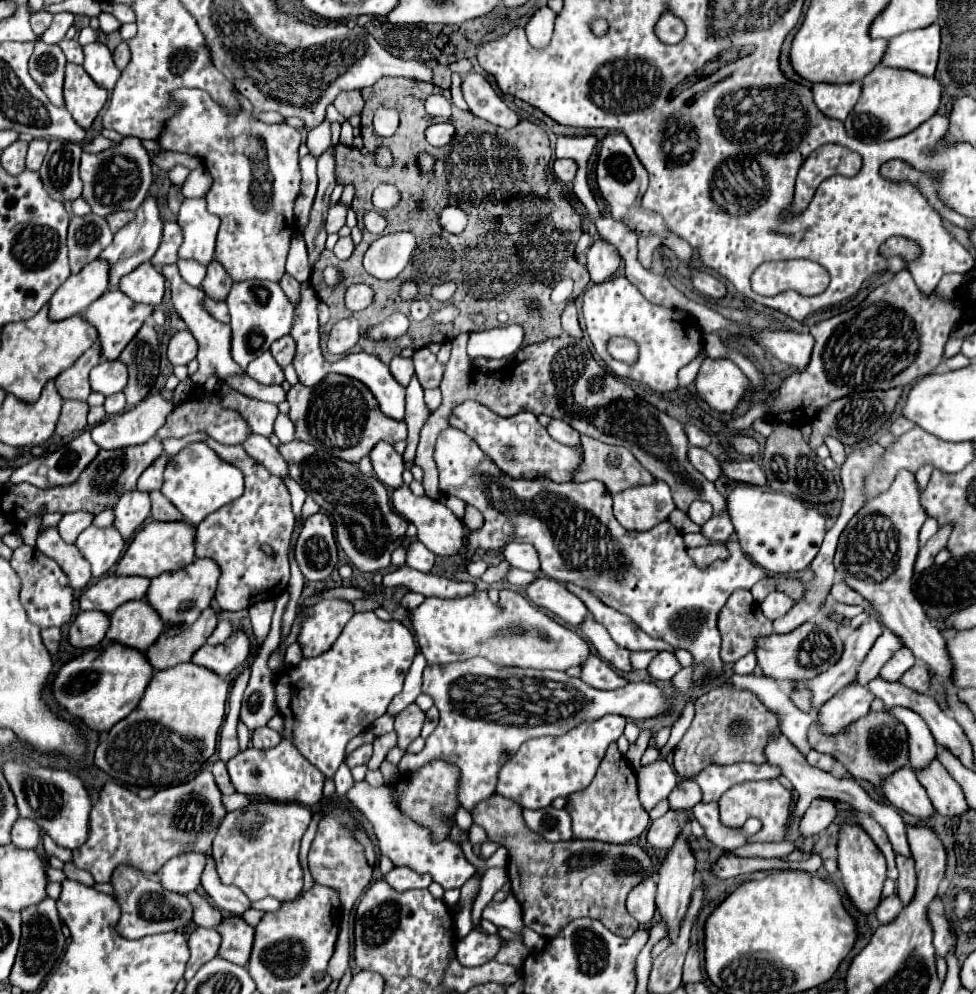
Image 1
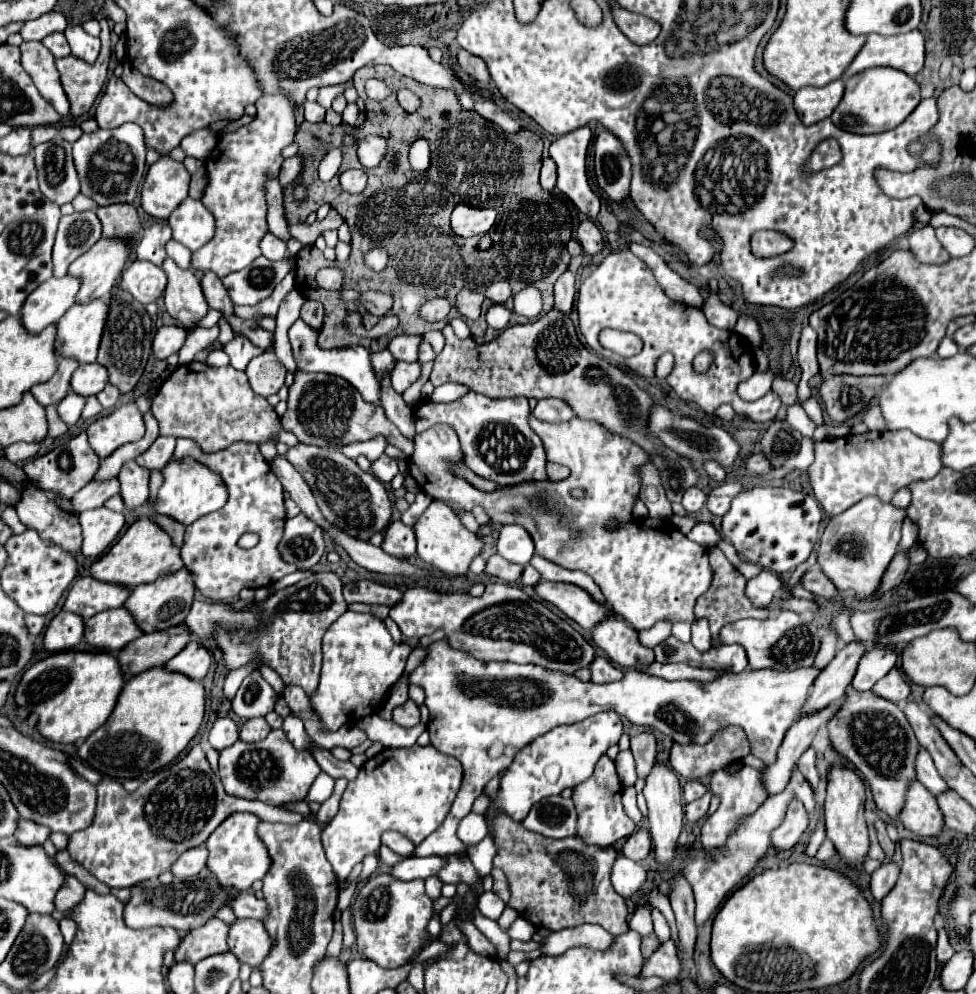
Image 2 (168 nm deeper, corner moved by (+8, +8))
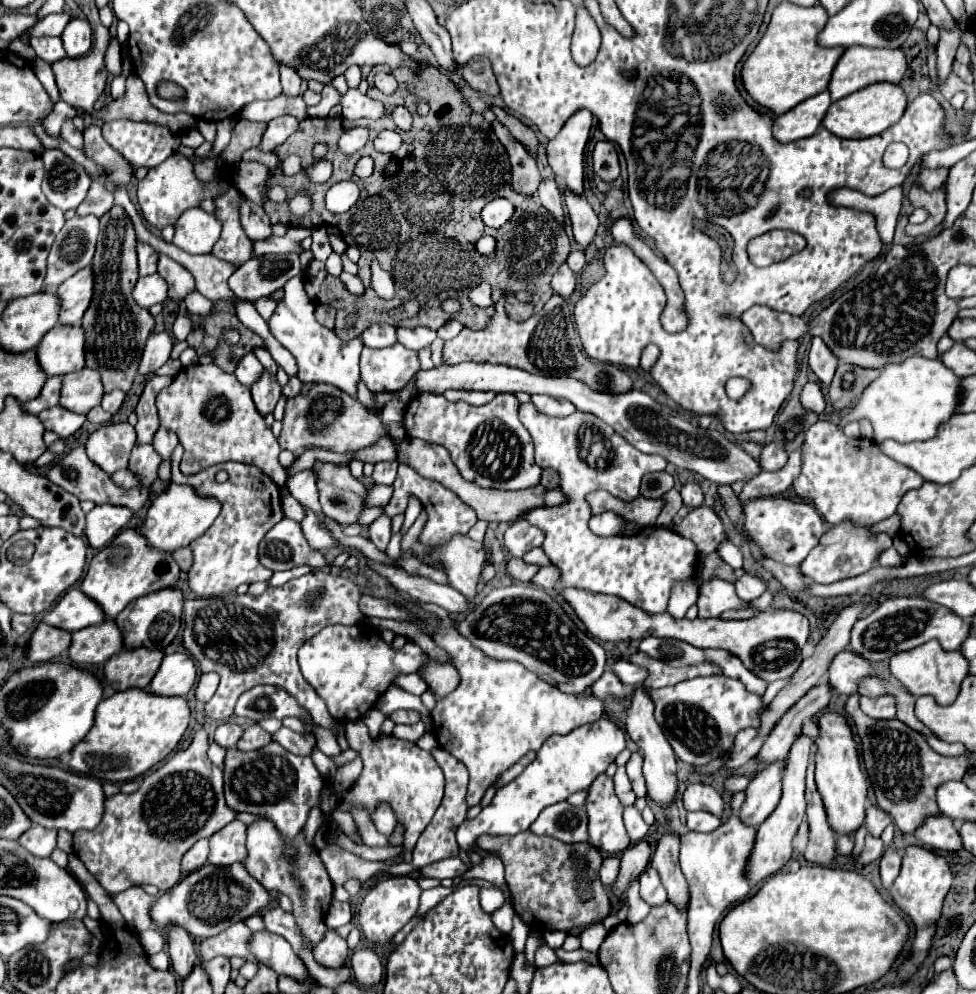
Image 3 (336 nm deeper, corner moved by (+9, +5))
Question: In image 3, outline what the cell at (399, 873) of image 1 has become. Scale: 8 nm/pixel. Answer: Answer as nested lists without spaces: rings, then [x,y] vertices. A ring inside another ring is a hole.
[[[448,857],[442,861],[436,861],[424,869],[420,869],[422,877],[434,877],[434,879],[444,879],[444,877],[460,877],[468,871],[468,865],[460,857]]]

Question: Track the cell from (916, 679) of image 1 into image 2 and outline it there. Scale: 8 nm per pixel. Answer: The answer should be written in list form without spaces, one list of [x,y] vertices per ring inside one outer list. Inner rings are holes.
[[[895,666],[885,678],[881,678],[875,686],[873,686],[873,692],[885,700],[891,700],[891,702],[905,702],[911,694],[911,684],[909,680],[905,678],[903,670],[899,666]]]

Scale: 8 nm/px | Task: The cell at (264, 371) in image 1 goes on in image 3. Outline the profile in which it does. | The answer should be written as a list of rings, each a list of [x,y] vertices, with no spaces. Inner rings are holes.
[[[262,373],[260,381],[254,383],[252,387],[252,399],[254,399],[254,405],[256,409],[262,413],[262,415],[268,415],[274,411],[278,399],[282,395],[282,387],[278,385],[276,377],[272,377],[270,373]]]

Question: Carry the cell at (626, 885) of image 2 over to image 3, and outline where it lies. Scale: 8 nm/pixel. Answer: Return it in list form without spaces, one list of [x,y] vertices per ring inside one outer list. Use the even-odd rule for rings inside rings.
[[[606,857],[602,861],[602,867],[600,867],[600,881],[604,885],[612,885],[618,877],[618,865],[620,865],[620,859],[618,857]]]

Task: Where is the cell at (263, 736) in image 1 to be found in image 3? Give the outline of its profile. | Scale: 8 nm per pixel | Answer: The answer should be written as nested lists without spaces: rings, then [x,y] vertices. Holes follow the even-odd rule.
[[[254,723],[244,729],[242,739],[238,741],[238,749],[240,751],[256,751],[256,749],[262,749],[264,745],[268,745],[268,741],[272,741],[270,733],[266,733],[258,723]]]

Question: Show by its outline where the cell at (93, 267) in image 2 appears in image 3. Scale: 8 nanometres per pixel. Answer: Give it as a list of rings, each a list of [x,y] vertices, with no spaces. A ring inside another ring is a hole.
[[[86,267],[78,271],[74,277],[66,279],[58,289],[56,295],[60,299],[60,325],[78,325],[84,311],[88,309],[88,303],[92,299],[92,287],[94,287],[92,269]]]

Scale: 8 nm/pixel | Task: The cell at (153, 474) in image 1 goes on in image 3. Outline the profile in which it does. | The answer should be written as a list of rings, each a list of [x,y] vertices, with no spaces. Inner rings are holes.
[[[160,427],[158,431],[156,431],[156,437],[154,437],[154,449],[162,455],[162,457],[170,457],[172,455],[172,451],[174,451],[174,447],[176,447],[176,435],[170,431],[170,429],[164,429],[164,427]]]

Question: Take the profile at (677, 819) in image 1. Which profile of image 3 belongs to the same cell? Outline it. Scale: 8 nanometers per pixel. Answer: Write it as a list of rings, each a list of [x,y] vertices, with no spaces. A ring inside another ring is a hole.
[[[640,841],[632,847],[628,847],[620,859],[620,875],[616,885],[612,885],[612,895],[616,899],[620,899],[624,895],[624,891],[628,889],[628,885],[648,867],[648,859],[650,859],[650,847],[646,841]]]

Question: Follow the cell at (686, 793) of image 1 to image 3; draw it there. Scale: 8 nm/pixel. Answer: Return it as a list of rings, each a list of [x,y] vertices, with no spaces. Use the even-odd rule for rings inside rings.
[[[690,785],[684,791],[684,807],[686,811],[708,811],[722,817],[724,799],[710,785]]]

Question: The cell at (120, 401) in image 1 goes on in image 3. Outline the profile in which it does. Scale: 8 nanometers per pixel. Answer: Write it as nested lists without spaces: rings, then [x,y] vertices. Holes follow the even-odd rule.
[[[114,389],[114,391],[110,391],[110,393],[104,395],[104,399],[102,399],[102,409],[110,411],[110,413],[116,413],[116,411],[120,409],[122,401],[124,401],[124,391]]]

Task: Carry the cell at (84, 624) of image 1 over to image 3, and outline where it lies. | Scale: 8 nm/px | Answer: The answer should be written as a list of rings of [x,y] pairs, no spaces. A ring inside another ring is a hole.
[[[38,623],[36,631],[28,641],[28,659],[32,663],[46,663],[56,657],[62,657],[68,651],[70,633],[60,631],[56,627],[48,627],[46,623]]]

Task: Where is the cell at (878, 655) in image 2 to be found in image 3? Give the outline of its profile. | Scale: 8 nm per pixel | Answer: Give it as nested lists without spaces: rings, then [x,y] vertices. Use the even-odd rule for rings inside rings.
[[[840,651],[828,667],[828,683],[838,693],[852,695],[858,691],[860,679],[868,677],[870,673],[872,673],[872,667],[864,657],[852,651]]]

